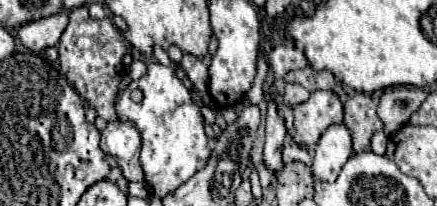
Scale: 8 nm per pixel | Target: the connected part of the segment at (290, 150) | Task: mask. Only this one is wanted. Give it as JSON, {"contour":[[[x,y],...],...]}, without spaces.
{"contour":[[[284,142],[282,154],[288,155],[294,161],[301,161],[306,163],[308,167],[312,167],[312,155],[310,155],[310,151],[308,149],[302,149],[292,142]]]}

